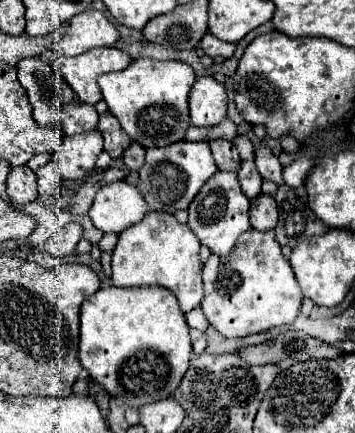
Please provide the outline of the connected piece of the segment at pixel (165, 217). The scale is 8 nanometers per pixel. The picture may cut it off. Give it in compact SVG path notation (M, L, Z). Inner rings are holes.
M148 212L142 222L126 228L118 236L112 252L114 286L164 286L174 292L182 312L190 312L202 302L202 260L198 256L200 240L188 224L180 224L168 212Z

